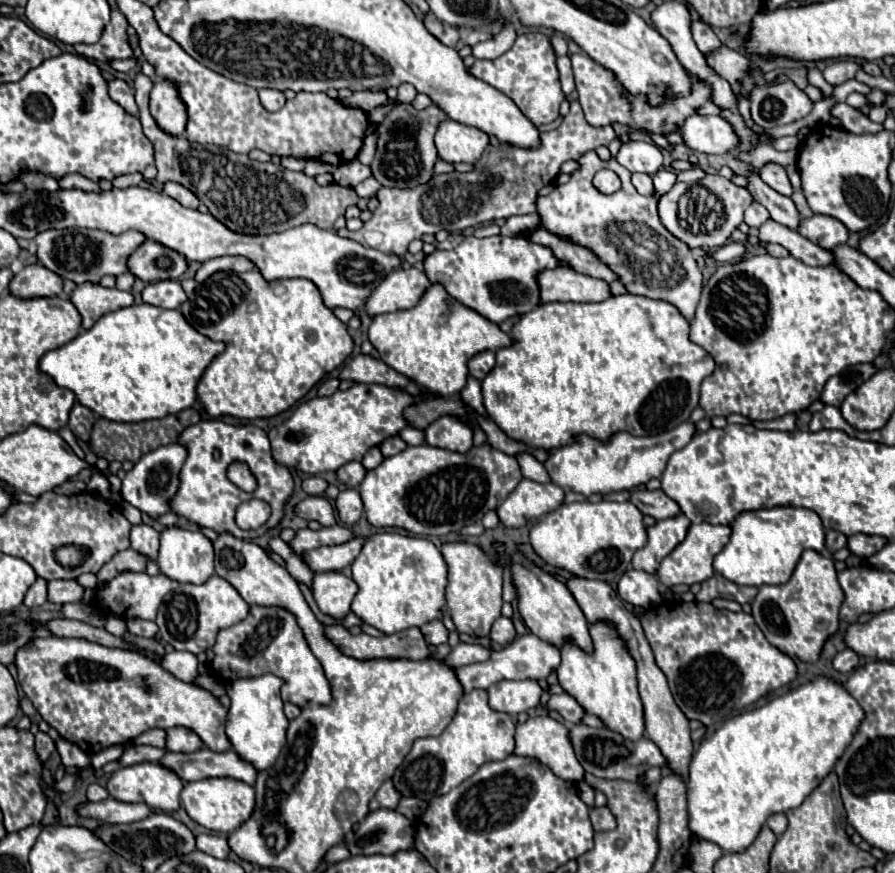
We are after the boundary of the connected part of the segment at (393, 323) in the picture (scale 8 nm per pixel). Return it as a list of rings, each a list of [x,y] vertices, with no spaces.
[[[438,282],[430,284],[430,288],[424,292],[424,296],[420,298],[420,302],[414,308],[374,316],[372,326],[368,330],[368,338],[374,344],[374,348],[378,350],[380,358],[388,366],[392,366],[396,372],[408,376],[416,384],[420,384],[426,390],[436,392],[436,394],[440,394],[444,398],[458,396],[460,390],[466,386],[468,360],[472,356],[476,356],[478,352],[484,352],[484,350],[500,350],[500,348],[506,348],[506,346],[514,344],[514,338],[510,334],[502,332],[498,324],[490,322],[488,318],[484,318],[476,310],[472,310],[472,308],[464,306],[462,302],[458,302],[456,298],[452,298],[446,292],[446,288],[442,284],[438,284]]]

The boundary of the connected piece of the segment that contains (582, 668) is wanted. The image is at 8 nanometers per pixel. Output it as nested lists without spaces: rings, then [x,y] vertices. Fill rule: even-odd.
[[[598,620],[590,624],[592,636],[592,652],[582,650],[572,640],[566,640],[560,646],[562,662],[556,668],[560,686],[572,694],[588,714],[596,714],[602,718],[606,728],[616,730],[628,740],[636,740],[644,736],[644,714],[642,702],[636,686],[636,660],[632,658],[626,640],[618,634],[616,624]]]

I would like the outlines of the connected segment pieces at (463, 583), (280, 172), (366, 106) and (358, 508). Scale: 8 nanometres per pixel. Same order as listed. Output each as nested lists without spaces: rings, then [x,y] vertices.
[[[446,542],[442,544],[442,556],[448,564],[446,602],[460,634],[488,636],[490,626],[500,616],[502,608],[502,576],[504,568],[492,562],[478,544],[470,542]]]
[[[142,72],[134,80],[136,90],[136,104],[140,108],[140,122],[144,128],[146,138],[154,144],[156,168],[158,176],[156,182],[176,182],[188,188],[198,196],[202,204],[208,206],[210,214],[224,222],[230,230],[240,234],[272,234],[284,232],[288,228],[300,224],[314,224],[322,230],[332,230],[332,224],[344,210],[358,202],[358,196],[352,188],[344,188],[338,184],[320,186],[312,176],[304,172],[286,170],[280,164],[272,162],[258,162],[248,158],[248,154],[236,154],[222,146],[202,146],[194,142],[194,150],[190,140],[184,136],[172,136],[164,132],[150,114],[150,90],[152,80]]]
[[[364,90],[364,92],[354,92],[350,98],[346,100],[340,100],[344,106],[352,106],[352,108],[360,108],[362,112],[368,114],[368,120],[370,120],[370,126],[380,122],[380,114],[384,114],[384,108],[382,104],[386,102],[386,92],[370,92],[370,90]]]
[[[356,488],[342,490],[336,498],[336,510],[338,510],[338,518],[342,524],[346,524],[346,526],[356,524],[362,516],[362,510],[364,510],[360,492]]]

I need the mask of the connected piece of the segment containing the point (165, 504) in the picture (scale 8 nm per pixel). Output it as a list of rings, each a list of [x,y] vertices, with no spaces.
[[[180,444],[160,446],[148,454],[144,454],[144,458],[140,458],[134,464],[134,468],[130,472],[126,472],[126,478],[122,480],[122,490],[120,490],[122,498],[154,520],[164,516],[166,512],[172,510],[170,504],[180,486],[180,470],[184,466],[184,460],[186,460],[186,450]]]

